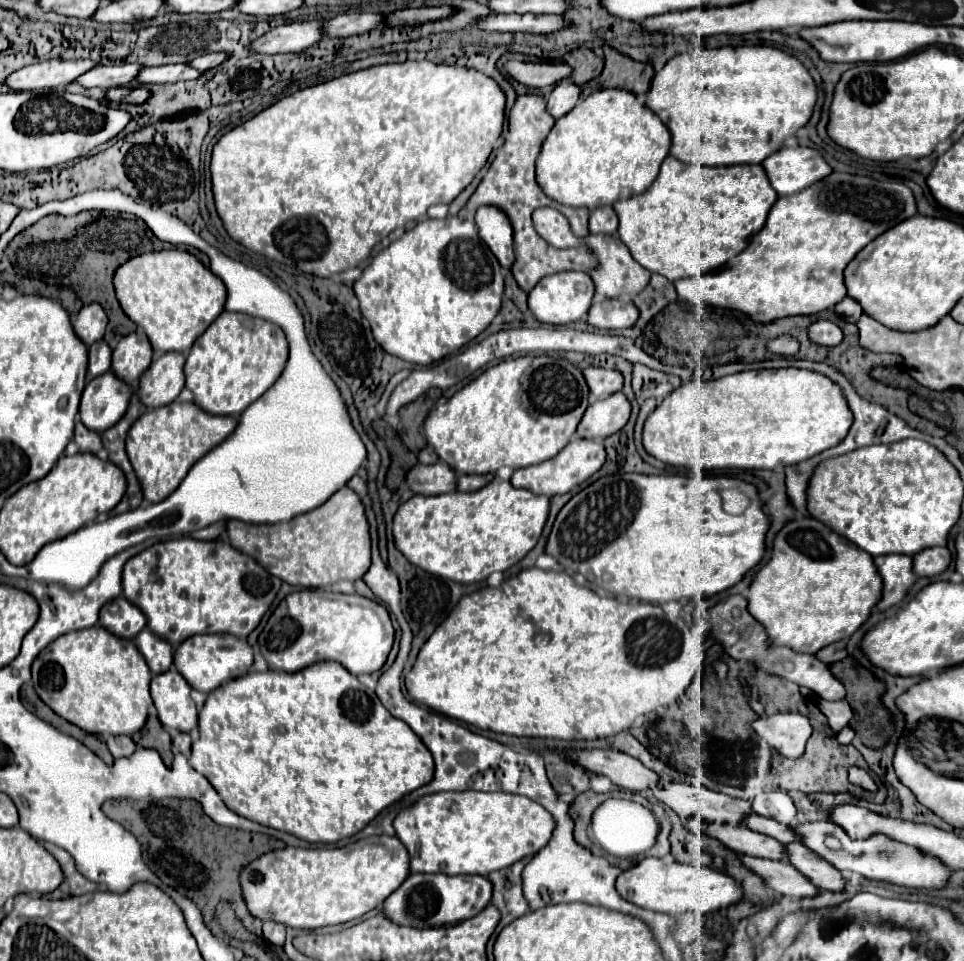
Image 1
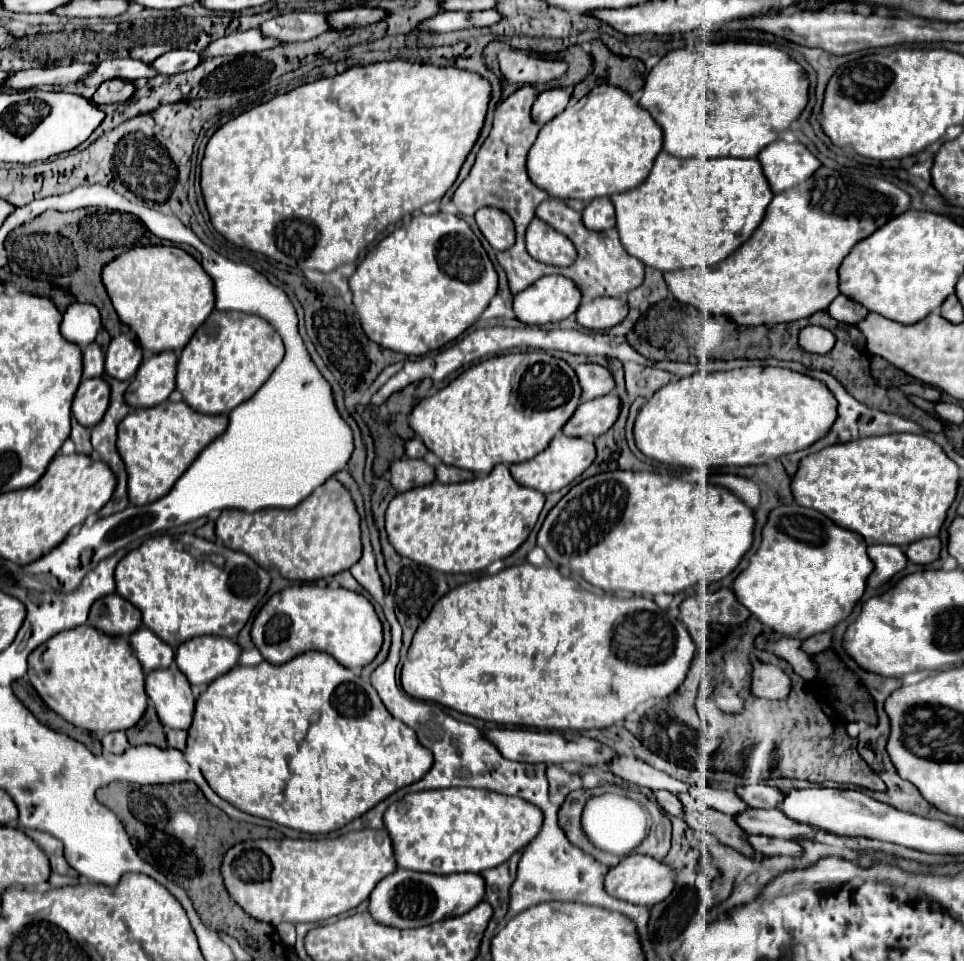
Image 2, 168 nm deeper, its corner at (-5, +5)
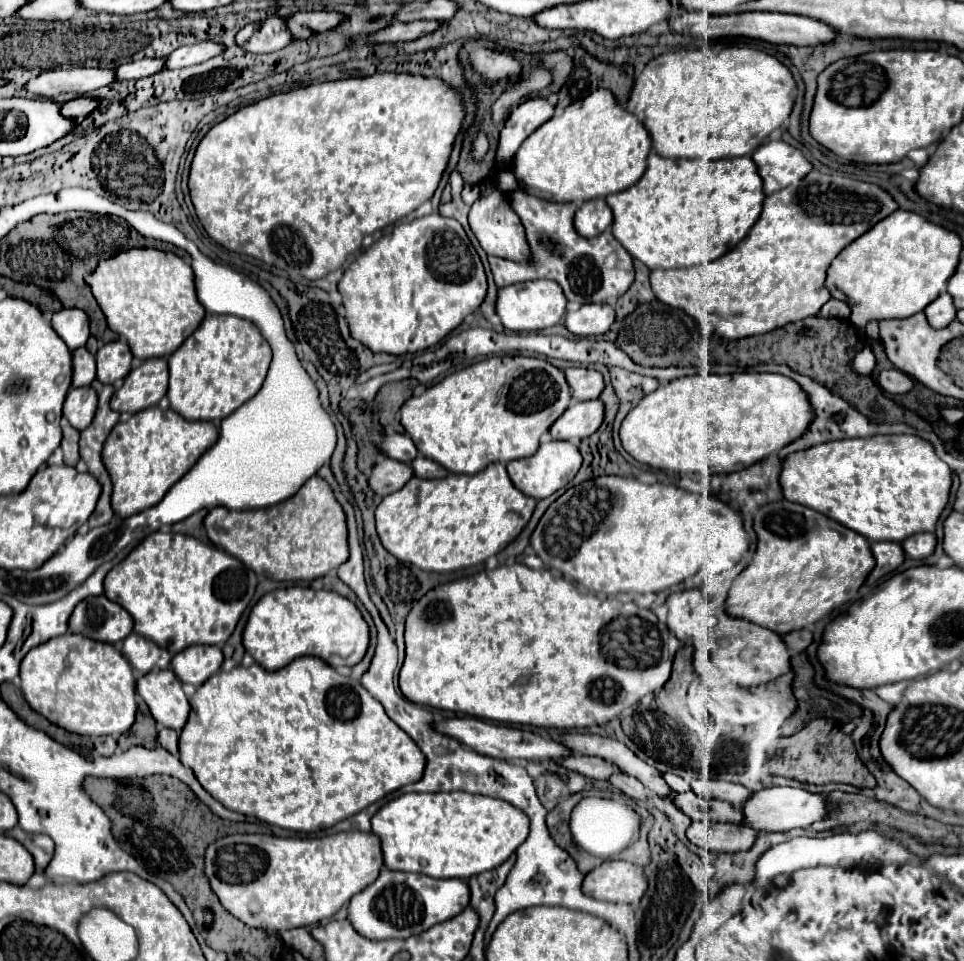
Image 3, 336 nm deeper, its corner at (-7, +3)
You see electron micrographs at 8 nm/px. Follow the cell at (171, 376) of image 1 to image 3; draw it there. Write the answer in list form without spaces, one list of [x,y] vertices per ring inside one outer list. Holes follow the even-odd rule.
[[[147,359],[135,367],[121,389],[111,399],[111,409],[117,413],[137,413],[151,405],[157,405],[165,397],[169,385],[167,359]]]

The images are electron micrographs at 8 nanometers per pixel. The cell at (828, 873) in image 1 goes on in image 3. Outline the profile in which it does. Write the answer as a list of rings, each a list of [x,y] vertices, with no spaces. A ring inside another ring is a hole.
[[[693,821],[691,827],[687,829],[689,841],[707,851],[717,853],[749,851],[757,835],[759,831],[753,827],[733,823],[713,823],[713,821]]]

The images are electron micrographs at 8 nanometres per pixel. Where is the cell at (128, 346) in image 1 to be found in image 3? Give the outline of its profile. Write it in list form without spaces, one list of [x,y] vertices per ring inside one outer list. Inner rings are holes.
[[[123,339],[105,343],[97,351],[97,379],[101,383],[111,383],[111,385],[115,381],[125,379],[127,373],[131,371],[131,361],[133,353]]]

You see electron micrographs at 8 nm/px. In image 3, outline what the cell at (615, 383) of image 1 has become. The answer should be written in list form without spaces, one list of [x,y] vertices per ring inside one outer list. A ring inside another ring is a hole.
[[[573,367],[565,371],[569,387],[571,387],[571,395],[573,395],[573,403],[575,401],[589,401],[589,399],[599,399],[599,395],[605,389],[605,381],[603,375],[595,369],[587,369],[587,367]]]

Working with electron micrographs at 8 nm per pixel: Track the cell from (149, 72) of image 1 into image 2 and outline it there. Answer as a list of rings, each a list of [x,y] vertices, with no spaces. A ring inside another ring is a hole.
[[[105,59],[97,63],[97,69],[93,69],[91,77],[77,81],[77,85],[99,87],[103,81],[109,81],[109,79],[135,81],[139,77],[155,77],[155,75],[157,75],[155,69],[151,69],[147,63],[137,59]]]

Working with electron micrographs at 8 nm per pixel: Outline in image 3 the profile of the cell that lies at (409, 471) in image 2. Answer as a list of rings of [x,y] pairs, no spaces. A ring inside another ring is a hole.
[[[385,457],[385,459],[379,459],[377,465],[373,467],[369,485],[377,495],[387,497],[389,493],[395,493],[401,487],[405,487],[407,479],[411,479],[411,477],[415,477],[411,465],[391,459],[391,457]]]

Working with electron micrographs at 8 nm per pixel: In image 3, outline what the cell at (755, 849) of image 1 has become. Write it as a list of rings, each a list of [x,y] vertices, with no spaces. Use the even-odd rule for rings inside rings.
[[[619,773],[615,777],[609,779],[613,787],[621,789],[625,795],[633,797],[633,799],[641,799],[641,801],[647,801],[649,799],[649,793],[647,793],[647,787],[643,787],[643,783],[631,775],[625,775],[625,773]]]

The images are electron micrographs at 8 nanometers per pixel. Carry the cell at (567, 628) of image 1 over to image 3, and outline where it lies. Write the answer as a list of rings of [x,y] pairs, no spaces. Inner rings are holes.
[[[515,563],[511,566],[498,566],[493,571],[481,571],[471,577],[457,579],[457,581],[431,589],[419,603],[415,603],[415,607],[411,607],[411,615],[407,615],[405,647],[407,649],[405,649],[405,661],[399,673],[399,687],[401,687],[401,693],[417,705],[427,705],[427,707],[455,711],[455,713],[467,713],[467,715],[487,719],[487,721],[497,721],[497,723],[519,723],[519,725],[535,725],[535,727],[545,727],[545,729],[575,729],[575,727],[605,725],[613,721],[623,709],[639,703],[641,697],[645,697],[647,693],[661,691],[673,673],[673,661],[675,661],[677,651],[681,649],[681,643],[669,631],[667,623],[659,621],[651,609],[639,607],[635,601],[621,603],[617,599],[599,599],[593,593],[581,593],[573,583],[555,577],[545,567],[531,569],[523,563]]]

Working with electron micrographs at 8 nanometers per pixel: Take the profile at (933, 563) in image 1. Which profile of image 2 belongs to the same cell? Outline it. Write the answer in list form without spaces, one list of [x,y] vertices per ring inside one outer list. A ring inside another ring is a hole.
[[[927,537],[927,539],[915,541],[913,545],[909,545],[905,549],[905,555],[913,563],[927,565],[927,563],[933,563],[939,557],[939,551],[941,551],[941,541],[937,537]]]

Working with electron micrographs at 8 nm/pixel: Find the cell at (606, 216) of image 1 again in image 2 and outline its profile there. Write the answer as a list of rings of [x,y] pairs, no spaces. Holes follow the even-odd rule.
[[[597,197],[583,209],[583,225],[591,231],[605,231],[615,227],[615,209],[609,197]]]

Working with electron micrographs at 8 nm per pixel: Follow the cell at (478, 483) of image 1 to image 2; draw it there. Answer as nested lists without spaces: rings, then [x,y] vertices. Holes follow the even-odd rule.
[[[435,461],[433,467],[435,467],[435,481],[439,481],[439,483],[461,483],[461,481],[469,481],[469,479],[475,477],[469,471],[463,471],[463,469],[457,469],[457,467],[449,467],[449,465],[439,463],[439,461]]]

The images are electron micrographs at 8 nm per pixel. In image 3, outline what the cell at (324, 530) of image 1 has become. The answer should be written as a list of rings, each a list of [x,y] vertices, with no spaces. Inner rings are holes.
[[[311,477],[299,495],[287,503],[259,511],[227,511],[215,507],[203,521],[207,537],[235,555],[257,575],[273,581],[313,581],[349,559],[347,517],[333,489],[321,477]]]

